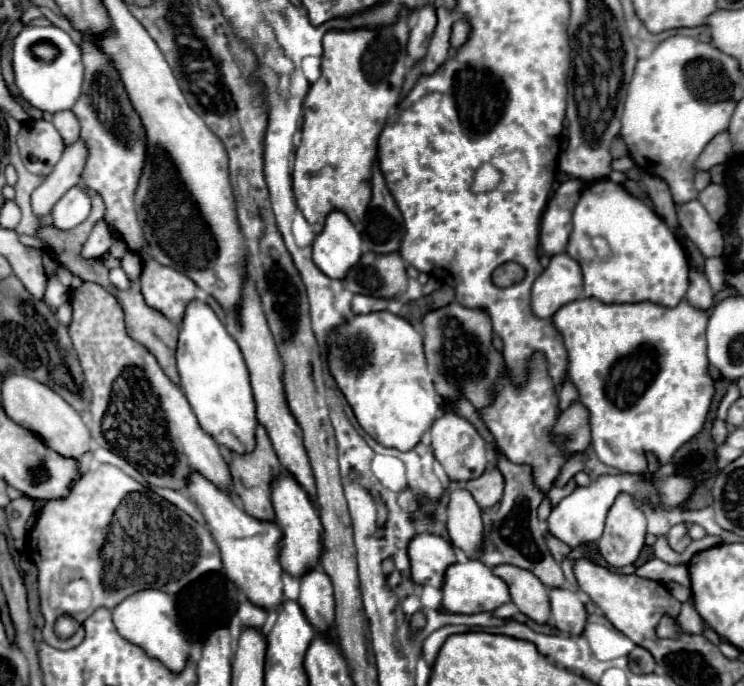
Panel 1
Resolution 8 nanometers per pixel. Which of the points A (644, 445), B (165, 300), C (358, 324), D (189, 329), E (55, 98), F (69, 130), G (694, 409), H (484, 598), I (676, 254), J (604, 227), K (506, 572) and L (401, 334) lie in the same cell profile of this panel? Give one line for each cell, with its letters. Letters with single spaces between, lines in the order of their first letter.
A G
B
C L
D
E
F
H
I J
K

